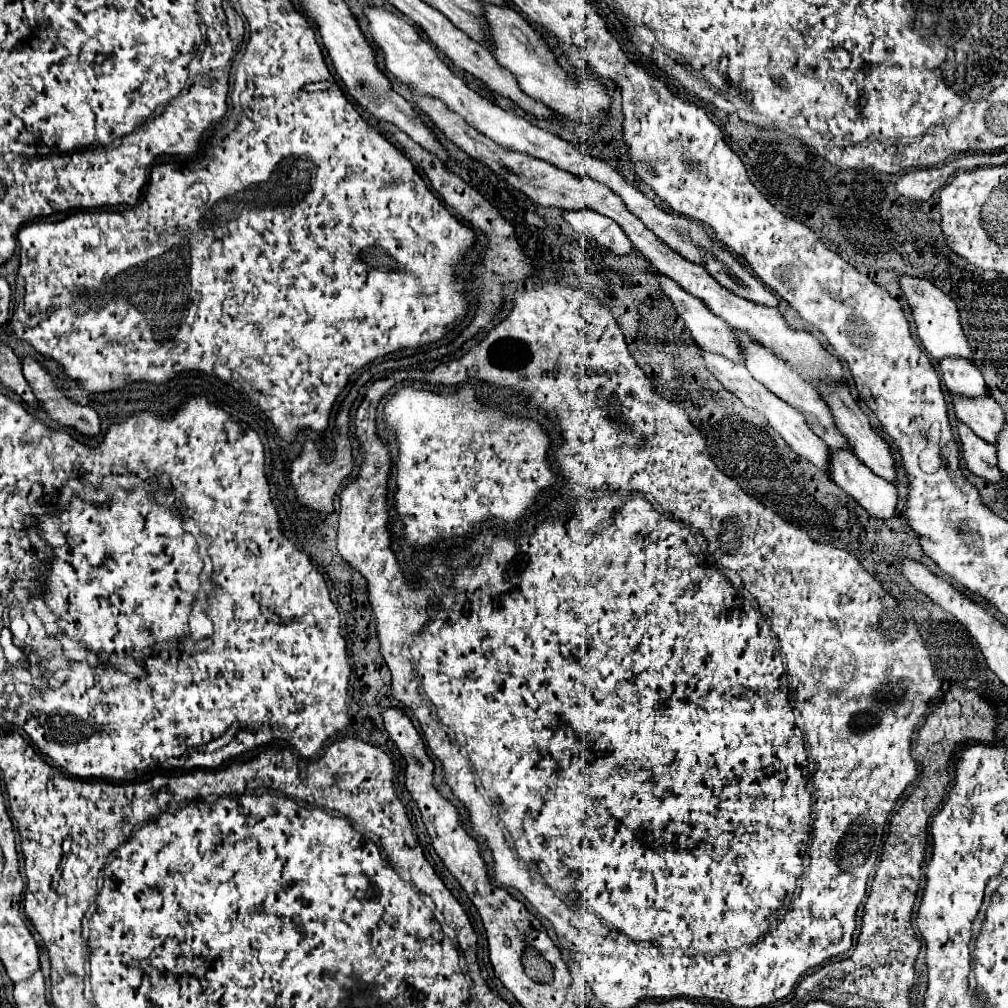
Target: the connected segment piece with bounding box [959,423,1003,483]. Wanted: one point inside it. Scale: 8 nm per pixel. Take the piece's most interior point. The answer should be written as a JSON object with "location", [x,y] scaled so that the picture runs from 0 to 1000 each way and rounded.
{"location":[973,454]}

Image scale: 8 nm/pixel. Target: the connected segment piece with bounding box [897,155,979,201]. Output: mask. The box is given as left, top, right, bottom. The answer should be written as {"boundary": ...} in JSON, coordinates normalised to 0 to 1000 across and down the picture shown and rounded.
{"boundary":[[[955,154],[949,156],[947,160],[936,164],[936,166],[926,166],[926,168],[908,168],[898,172],[892,180],[890,180],[890,189],[898,195],[906,195],[906,197],[922,197],[928,188],[938,186],[938,182],[941,180],[941,176],[945,172],[949,172],[951,168],[963,168],[969,166],[967,162],[971,162],[971,156],[963,156],[963,154]]]}

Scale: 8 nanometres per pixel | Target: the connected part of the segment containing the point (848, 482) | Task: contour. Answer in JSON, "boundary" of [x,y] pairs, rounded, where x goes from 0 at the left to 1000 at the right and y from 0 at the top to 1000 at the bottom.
{"boundary":[[[834,447],[834,449],[824,449],[824,477],[828,477],[840,491],[844,491],[864,513],[868,515],[884,515],[890,513],[890,485],[886,479],[880,479],[878,475],[870,473],[862,463],[858,463],[844,447]]]}

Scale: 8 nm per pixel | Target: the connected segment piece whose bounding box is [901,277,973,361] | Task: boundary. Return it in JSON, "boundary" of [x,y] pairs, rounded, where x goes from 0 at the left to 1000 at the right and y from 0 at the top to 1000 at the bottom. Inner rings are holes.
{"boundary":[[[894,275],[894,287],[898,291],[902,305],[906,307],[910,332],[912,332],[918,348],[922,352],[926,352],[926,356],[930,356],[930,358],[934,358],[938,354],[957,354],[963,358],[965,348],[955,332],[955,326],[951,320],[951,309],[949,309],[949,303],[945,301],[945,297],[939,295],[926,281],[918,279],[918,277],[908,277],[908,275]]]}

